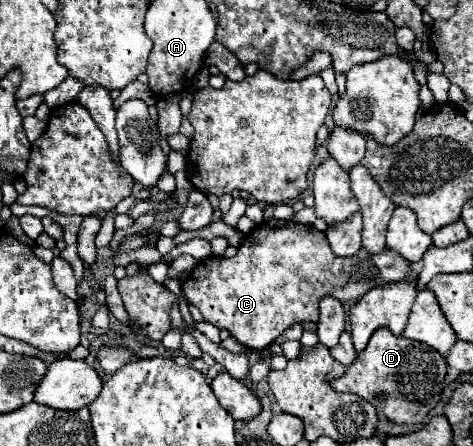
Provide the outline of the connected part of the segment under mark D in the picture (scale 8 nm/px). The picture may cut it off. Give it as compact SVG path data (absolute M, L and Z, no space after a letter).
M380 328L372 334L366 350L360 352L354 364L346 368L344 376L330 384L338 392L358 394L368 400L378 414L384 414L398 424L418 424L440 402L444 372L448 368L444 364L444 356L434 348L404 336L394 336L388 328Z

